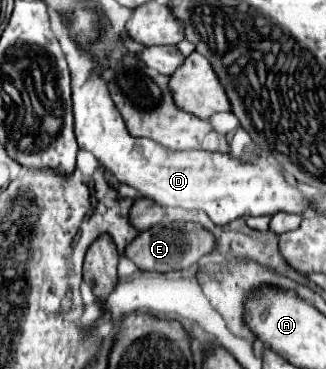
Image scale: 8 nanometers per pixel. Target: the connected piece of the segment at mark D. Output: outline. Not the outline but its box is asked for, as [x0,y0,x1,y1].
[73,71,309,225]

